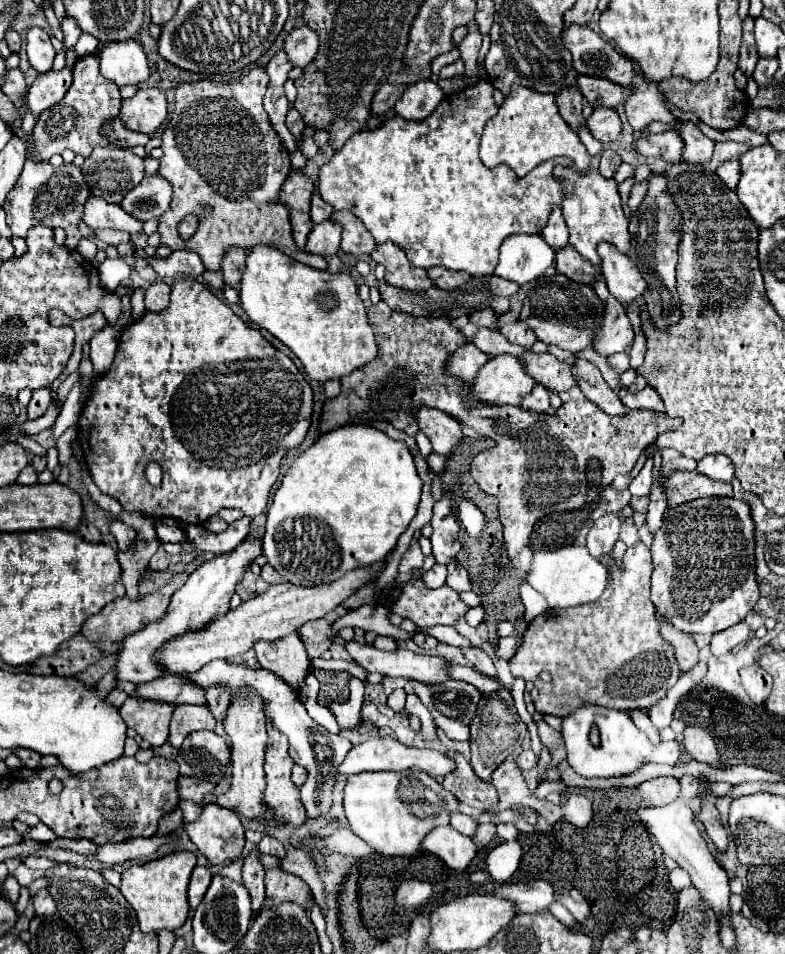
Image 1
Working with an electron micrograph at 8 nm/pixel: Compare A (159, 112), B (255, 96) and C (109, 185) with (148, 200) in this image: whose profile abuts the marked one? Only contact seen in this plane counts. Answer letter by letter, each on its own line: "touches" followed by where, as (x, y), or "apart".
A: apart
B: touches (171, 192)
C: touches (131, 189)

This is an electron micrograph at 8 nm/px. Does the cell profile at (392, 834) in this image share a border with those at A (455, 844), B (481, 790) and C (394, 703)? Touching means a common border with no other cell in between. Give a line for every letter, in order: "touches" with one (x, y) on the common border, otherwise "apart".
A: touches (429, 831)
B: touches (451, 792)
C: apart

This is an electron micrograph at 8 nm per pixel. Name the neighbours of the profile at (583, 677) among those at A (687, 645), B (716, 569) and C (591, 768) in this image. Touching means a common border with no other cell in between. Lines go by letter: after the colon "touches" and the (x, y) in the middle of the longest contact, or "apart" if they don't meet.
A: touches (669, 646)
B: touches (650, 576)
C: touches (598, 705)

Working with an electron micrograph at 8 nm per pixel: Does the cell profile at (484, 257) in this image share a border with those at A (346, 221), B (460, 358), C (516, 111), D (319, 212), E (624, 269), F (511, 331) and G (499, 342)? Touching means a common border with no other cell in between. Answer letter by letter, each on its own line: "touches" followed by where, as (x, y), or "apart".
A: touches (360, 221)
B: apart
C: touches (505, 163)
D: touches (326, 201)
E: apart
F: apart
G: apart

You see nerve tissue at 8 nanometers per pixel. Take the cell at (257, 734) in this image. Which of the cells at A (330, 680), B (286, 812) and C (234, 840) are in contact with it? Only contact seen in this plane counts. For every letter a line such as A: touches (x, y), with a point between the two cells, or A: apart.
A: apart
B: touches (265, 782)
C: touches (224, 807)

